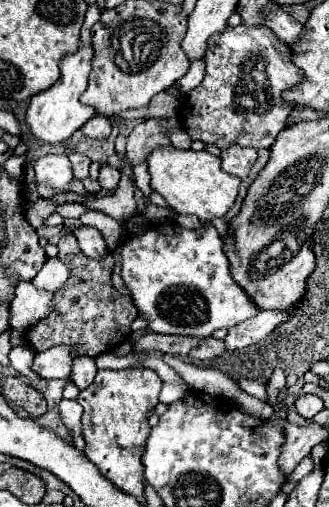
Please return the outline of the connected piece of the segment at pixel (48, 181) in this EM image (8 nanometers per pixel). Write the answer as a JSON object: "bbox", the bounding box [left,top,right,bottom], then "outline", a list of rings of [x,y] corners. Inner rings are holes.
{"bbox":[36,156,74,194],"outline":[[[44,156],[36,164],[36,184],[50,186],[60,194],[70,192],[70,182],[74,180],[70,160],[66,156]]]}

